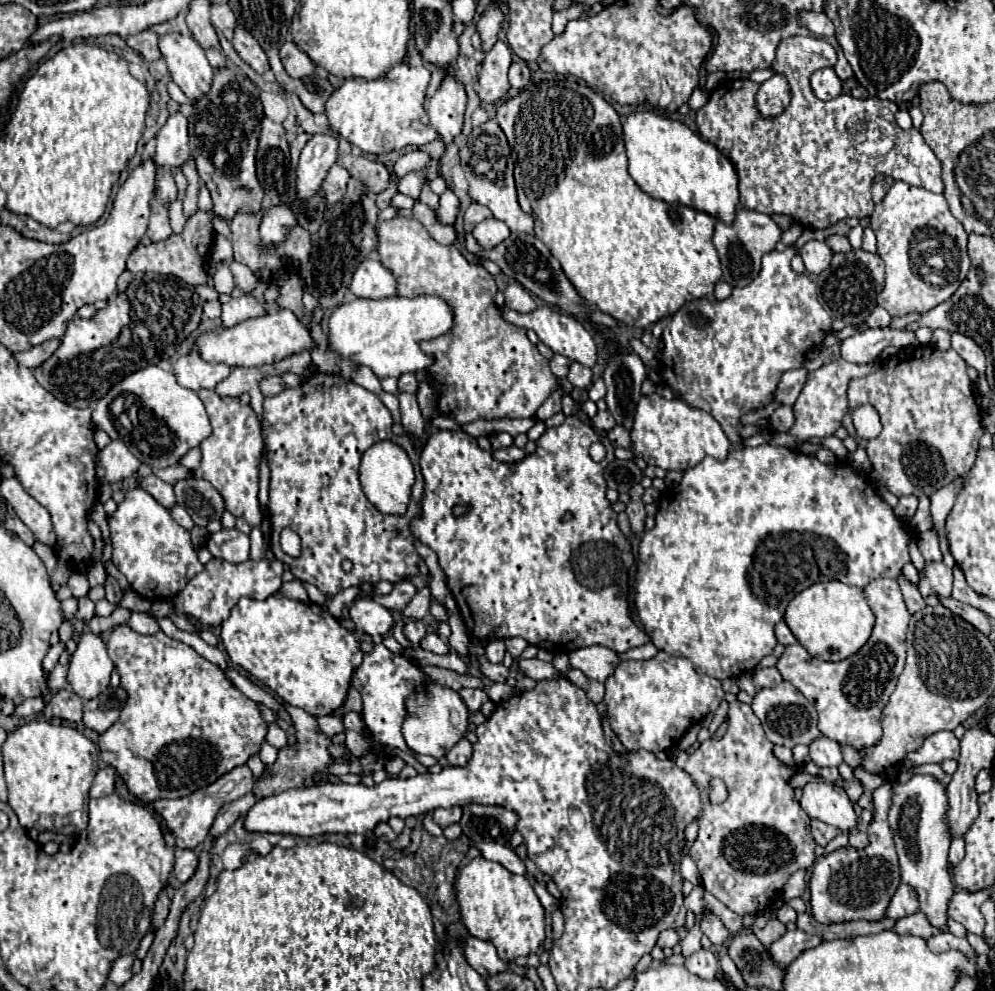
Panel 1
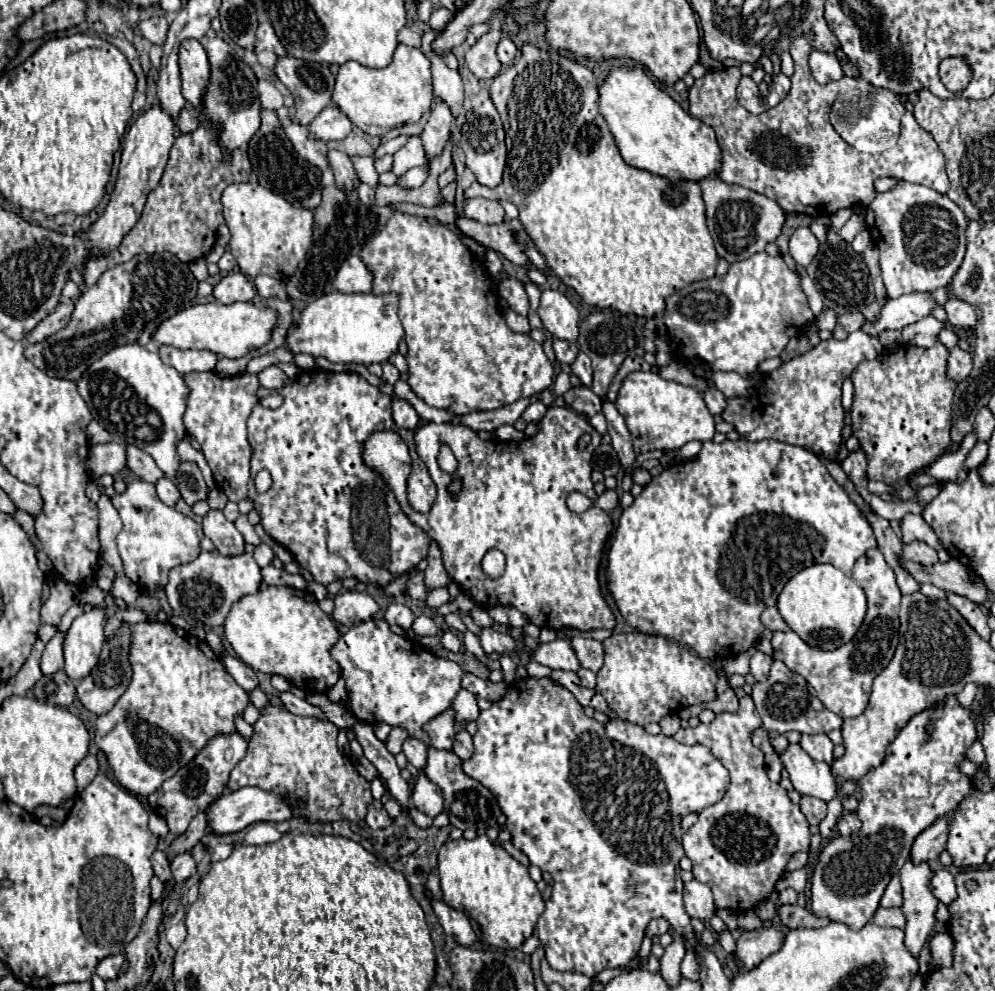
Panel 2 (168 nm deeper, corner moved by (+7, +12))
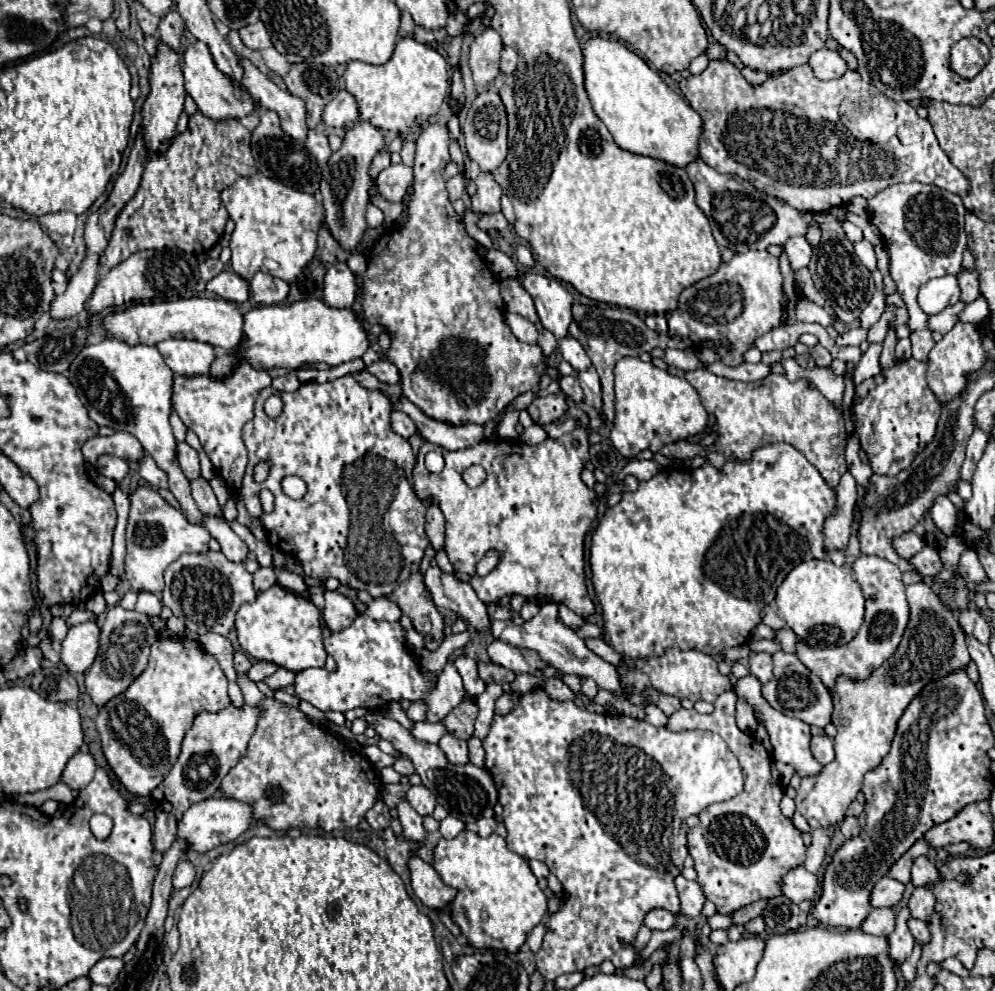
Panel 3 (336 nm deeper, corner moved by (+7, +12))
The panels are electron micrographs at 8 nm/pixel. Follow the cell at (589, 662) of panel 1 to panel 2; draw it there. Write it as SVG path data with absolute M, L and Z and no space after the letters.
M560 631L558 639L552 643L538 643L536 647L524 647L522 649L532 661L546 665L550 669L564 669L564 671L578 671L580 663L576 659L576 653L566 639L566 633Z

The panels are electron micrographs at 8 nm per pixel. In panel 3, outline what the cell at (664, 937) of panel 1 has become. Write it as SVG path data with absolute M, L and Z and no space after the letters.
M654 909L654 911L650 911L650 913L644 917L644 925L646 925L650 931L654 931L654 929L658 929L658 931L668 931L670 927L676 925L676 917L674 917L672 913L664 911L664 909Z

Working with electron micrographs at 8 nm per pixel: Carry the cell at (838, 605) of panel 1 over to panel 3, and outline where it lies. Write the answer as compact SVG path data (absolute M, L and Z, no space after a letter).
M812 559L804 561L798 567L794 567L788 577L782 581L776 593L776 605L778 605L778 615L786 621L786 625L810 647L830 647L830 645L844 645L854 639L858 633L862 619L864 619L864 595L858 585L858 581L850 575L848 569L836 567L828 559Z

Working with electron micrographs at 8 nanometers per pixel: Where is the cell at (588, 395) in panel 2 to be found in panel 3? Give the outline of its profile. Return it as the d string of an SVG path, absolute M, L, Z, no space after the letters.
M562 377L562 379L560 379L560 389L562 389L564 395L566 395L568 399L572 399L574 403L584 401L584 393L582 393L576 377Z

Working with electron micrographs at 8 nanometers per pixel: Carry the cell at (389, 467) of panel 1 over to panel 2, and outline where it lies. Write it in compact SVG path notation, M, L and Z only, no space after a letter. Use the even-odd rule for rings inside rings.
M548 407L540 421L538 435L520 443L502 443L498 439L482 441L464 425L424 423L416 431L414 443L438 487L438 497L424 515L416 513L408 502L411 458L398 433L374 433L364 445L364 461L384 473L402 511L420 525L430 539L440 541L444 567L464 593L472 595L484 609L514 605L538 627L612 629L616 625L598 583L598 565L612 521L600 507L590 507L578 515L566 505L566 497L572 491L596 499L590 479L590 459L600 445L600 435L584 415L568 407ZM584 433L588 433L592 441L584 451L578 451L576 443ZM444 443L450 445L458 459L456 477L462 475L458 497L448 491L454 475L444 473L436 463L436 451ZM488 549L500 549L506 555L506 571L498 579L488 579L482 573L480 563Z

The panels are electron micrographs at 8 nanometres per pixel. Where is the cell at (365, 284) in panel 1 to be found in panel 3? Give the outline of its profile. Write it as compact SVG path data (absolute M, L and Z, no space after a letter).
M336 263L328 269L324 279L324 301L332 307L352 307L358 295L356 273L348 263Z

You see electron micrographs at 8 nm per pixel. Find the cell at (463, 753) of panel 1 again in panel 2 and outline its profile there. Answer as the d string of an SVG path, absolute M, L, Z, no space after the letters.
M464 729L464 731L460 731L458 735L456 735L456 745L454 745L454 753L462 759L462 761L466 761L466 759L470 759L472 755L474 755L474 745L472 745L472 737L470 737L470 733Z

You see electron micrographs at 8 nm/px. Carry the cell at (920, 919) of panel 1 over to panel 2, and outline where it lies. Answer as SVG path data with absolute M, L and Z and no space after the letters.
M878 907L878 911L872 917L872 923L880 925L880 927L898 927L898 929L904 929L904 913L902 913L900 907L892 907L892 909Z

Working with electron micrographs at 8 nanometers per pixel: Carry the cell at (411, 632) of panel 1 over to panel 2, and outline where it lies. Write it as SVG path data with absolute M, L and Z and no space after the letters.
M390 603L388 609L384 611L384 619L390 625L400 625L402 629L410 629L412 621L414 621L414 613L402 603Z

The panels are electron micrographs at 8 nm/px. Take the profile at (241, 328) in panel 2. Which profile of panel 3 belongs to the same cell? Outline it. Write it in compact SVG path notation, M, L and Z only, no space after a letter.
M194 297L168 303L136 305L128 311L108 315L104 319L104 329L112 337L122 337L128 345L156 345L164 339L196 339L210 343L216 349L232 351L236 345L240 345L240 337L244 337L244 315L232 301Z

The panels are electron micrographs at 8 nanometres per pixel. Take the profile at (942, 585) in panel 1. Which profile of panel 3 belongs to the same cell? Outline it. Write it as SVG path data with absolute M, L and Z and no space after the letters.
M908 531L908 533L904 533L904 535L894 539L894 549L898 551L898 555L902 555L906 559L914 557L916 553L920 553L924 549L924 545L926 545L924 539L920 535L916 535L914 531Z

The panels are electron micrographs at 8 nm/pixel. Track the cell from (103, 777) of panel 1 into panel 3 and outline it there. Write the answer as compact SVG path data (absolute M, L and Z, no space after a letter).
M78 751L66 765L64 773L62 773L62 781L74 789L74 791L80 791L84 789L92 777L94 777L94 771L96 771L96 761L90 753L82 753Z

